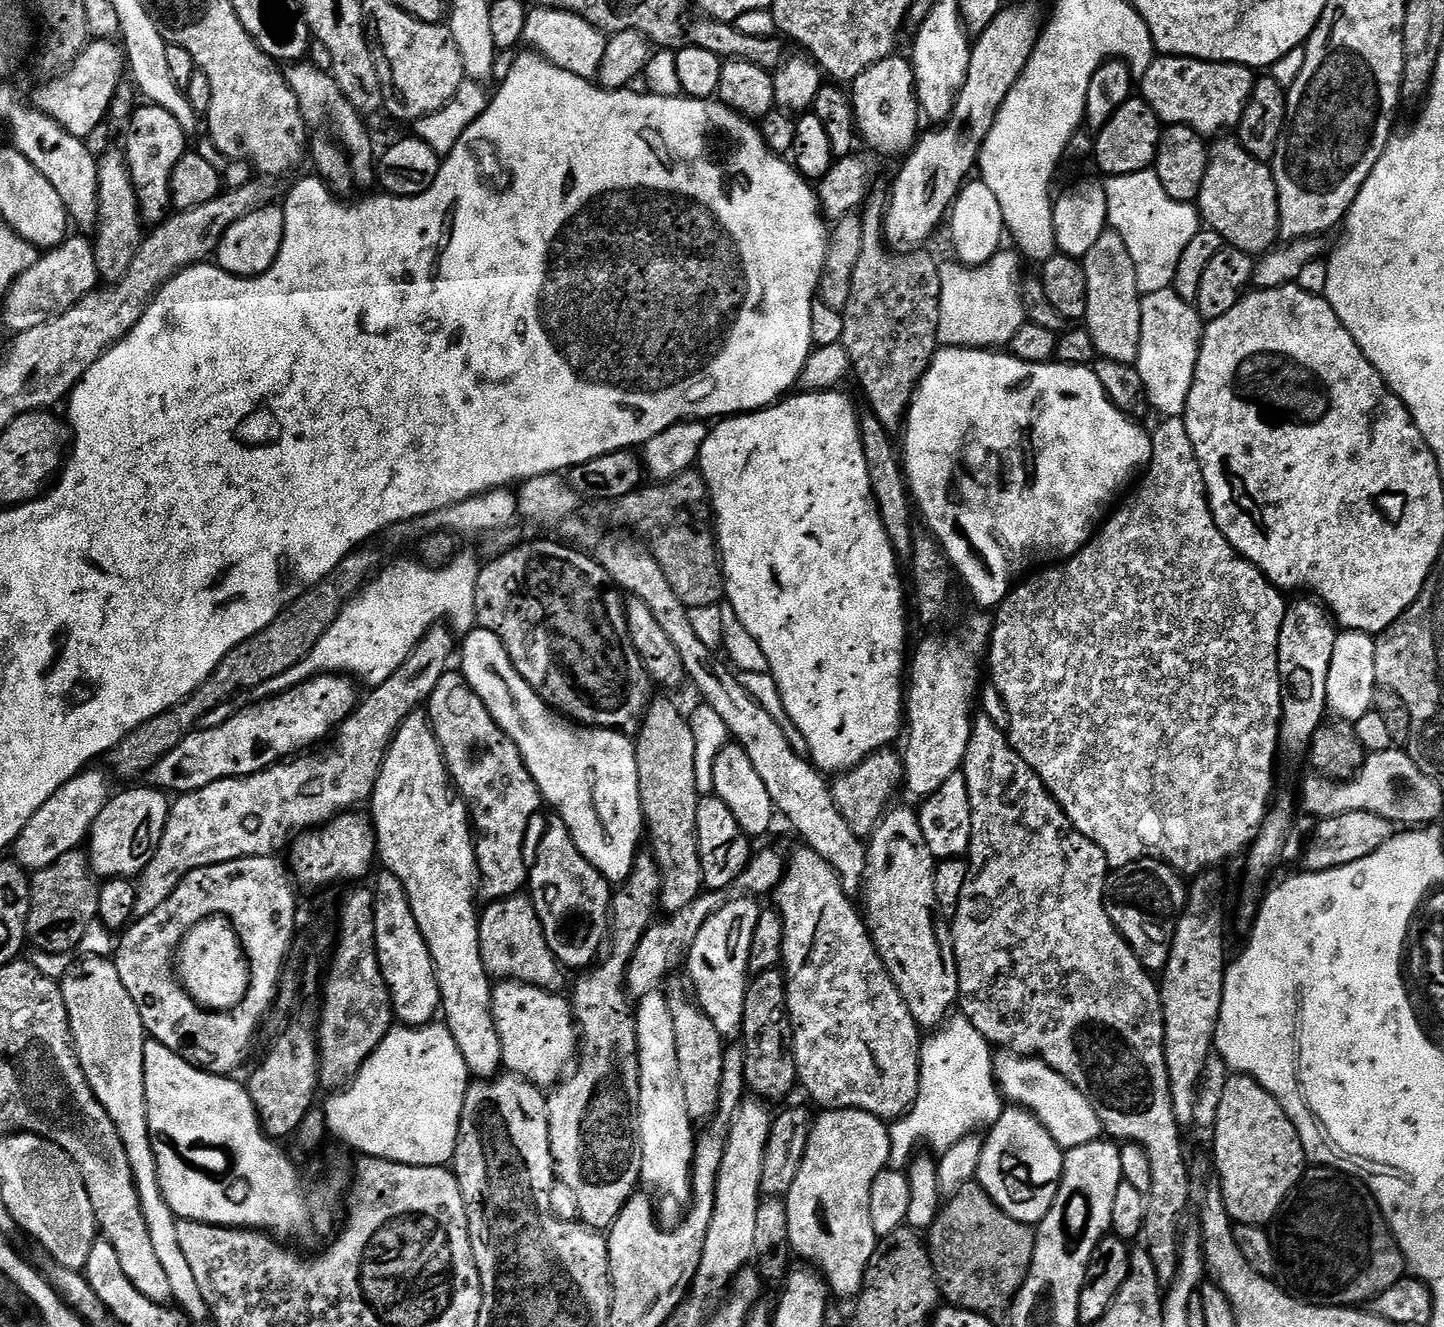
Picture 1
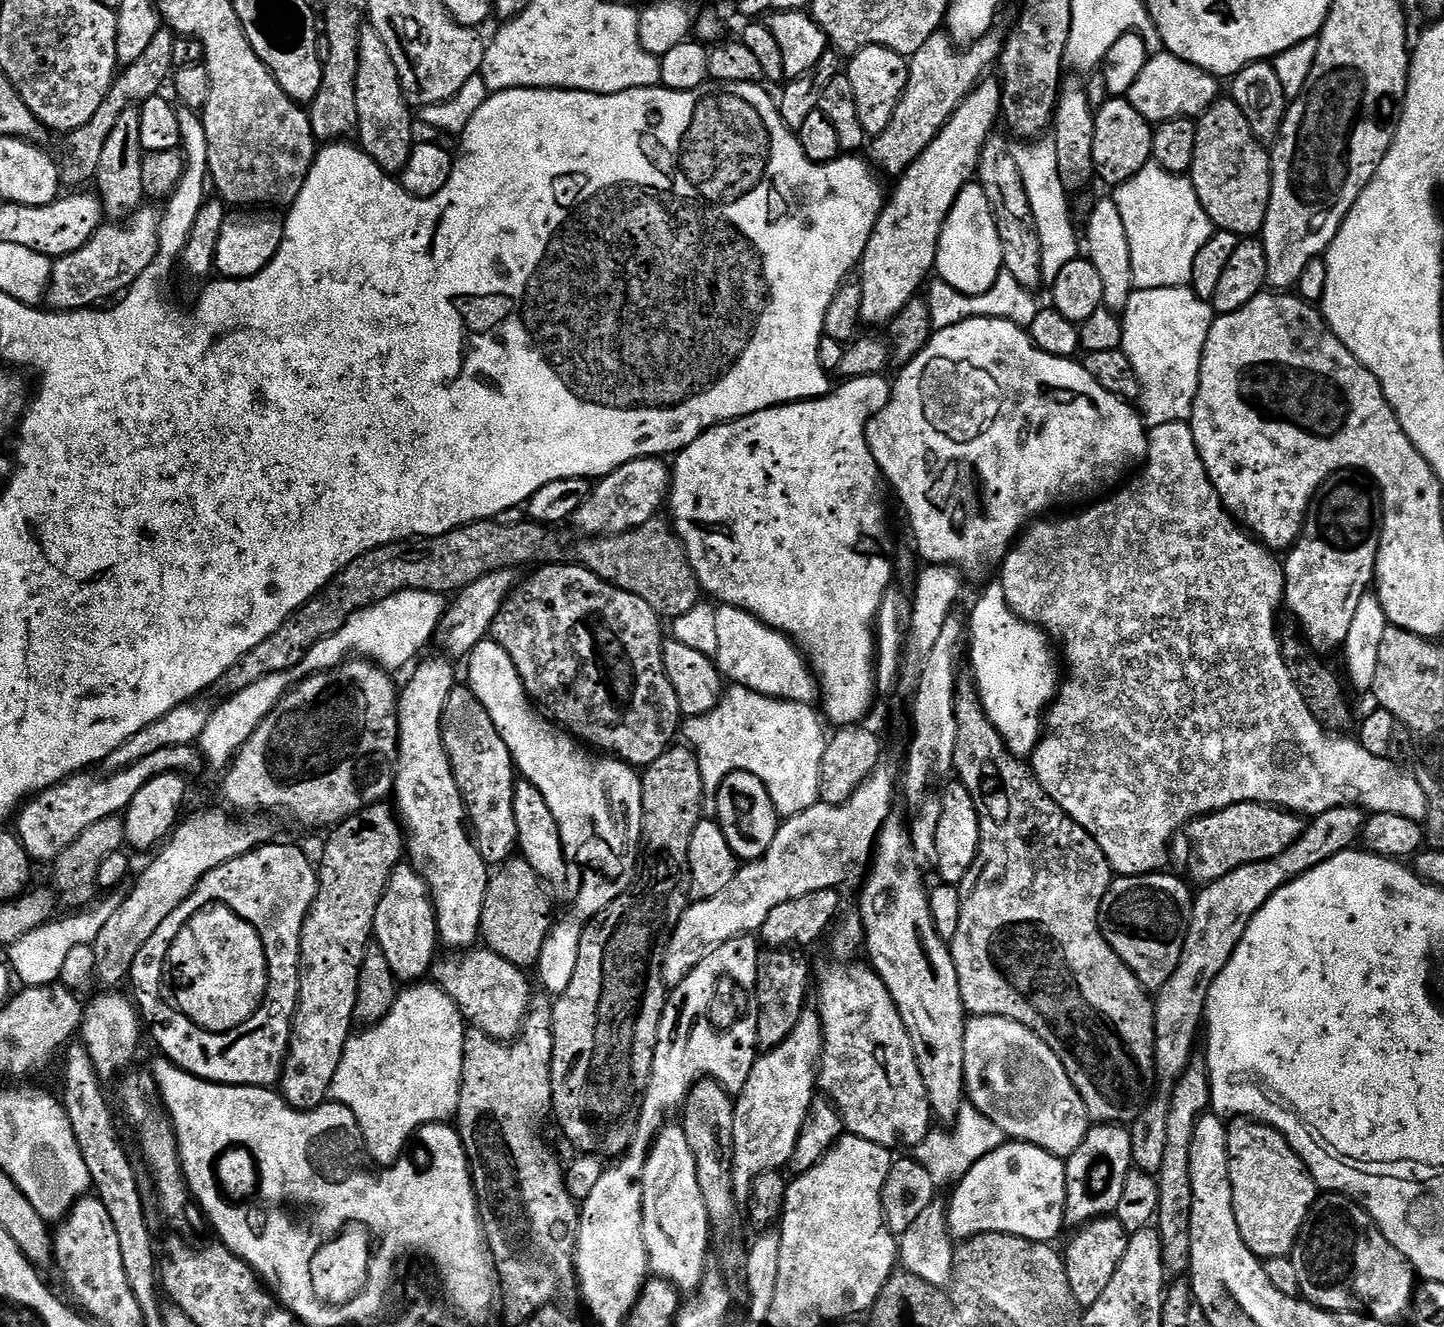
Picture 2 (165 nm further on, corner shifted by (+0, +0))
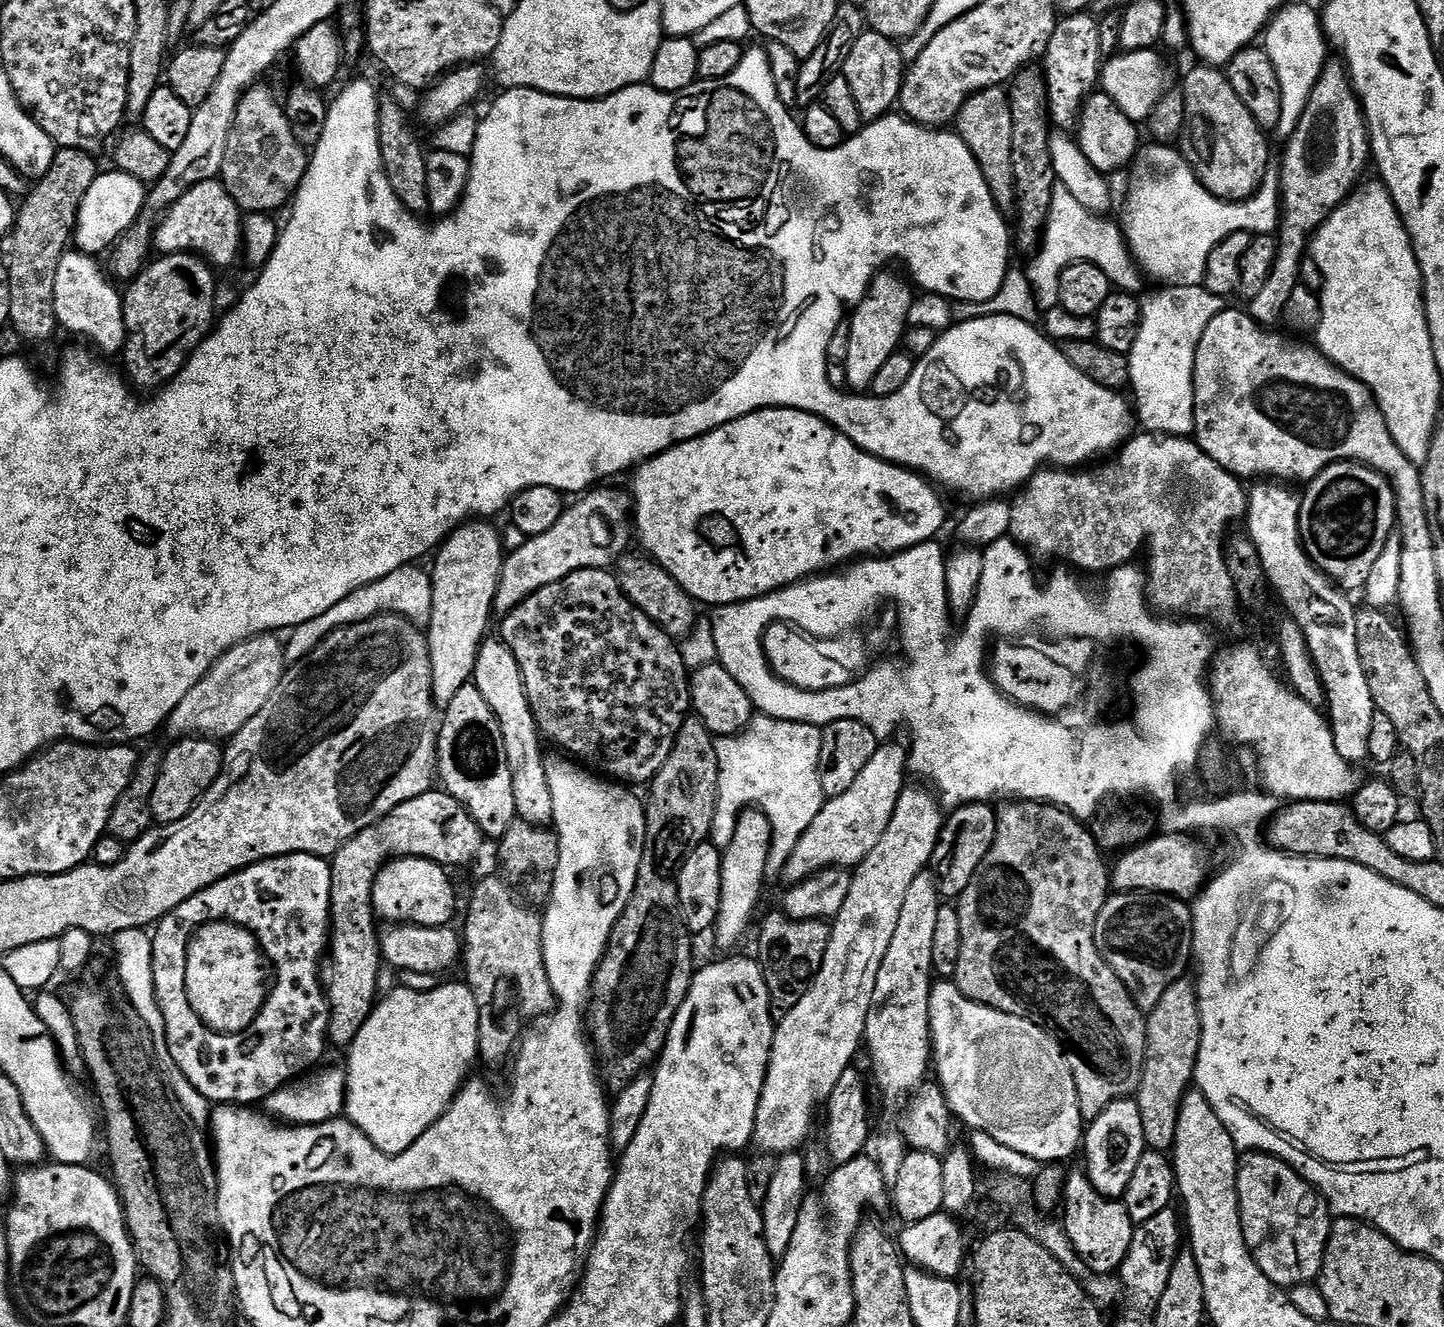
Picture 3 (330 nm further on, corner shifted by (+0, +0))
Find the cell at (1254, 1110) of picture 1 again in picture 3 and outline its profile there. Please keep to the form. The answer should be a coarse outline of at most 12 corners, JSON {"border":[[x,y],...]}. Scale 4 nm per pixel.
{"border":[[1239,1157],[1246,1246],[1279,1288],[1311,1284],[1334,1219],[1284,1160]]}

